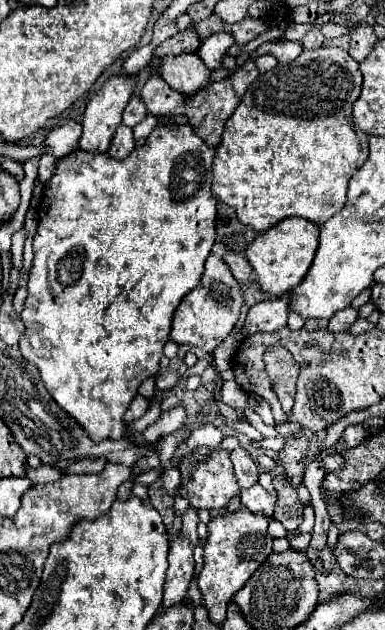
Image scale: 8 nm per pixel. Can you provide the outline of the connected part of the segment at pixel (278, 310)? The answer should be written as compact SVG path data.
M279 297L273 301L257 303L249 309L241 333L245 337L253 333L261 333L261 331L273 333L287 325L287 313L289 313L289 297Z

